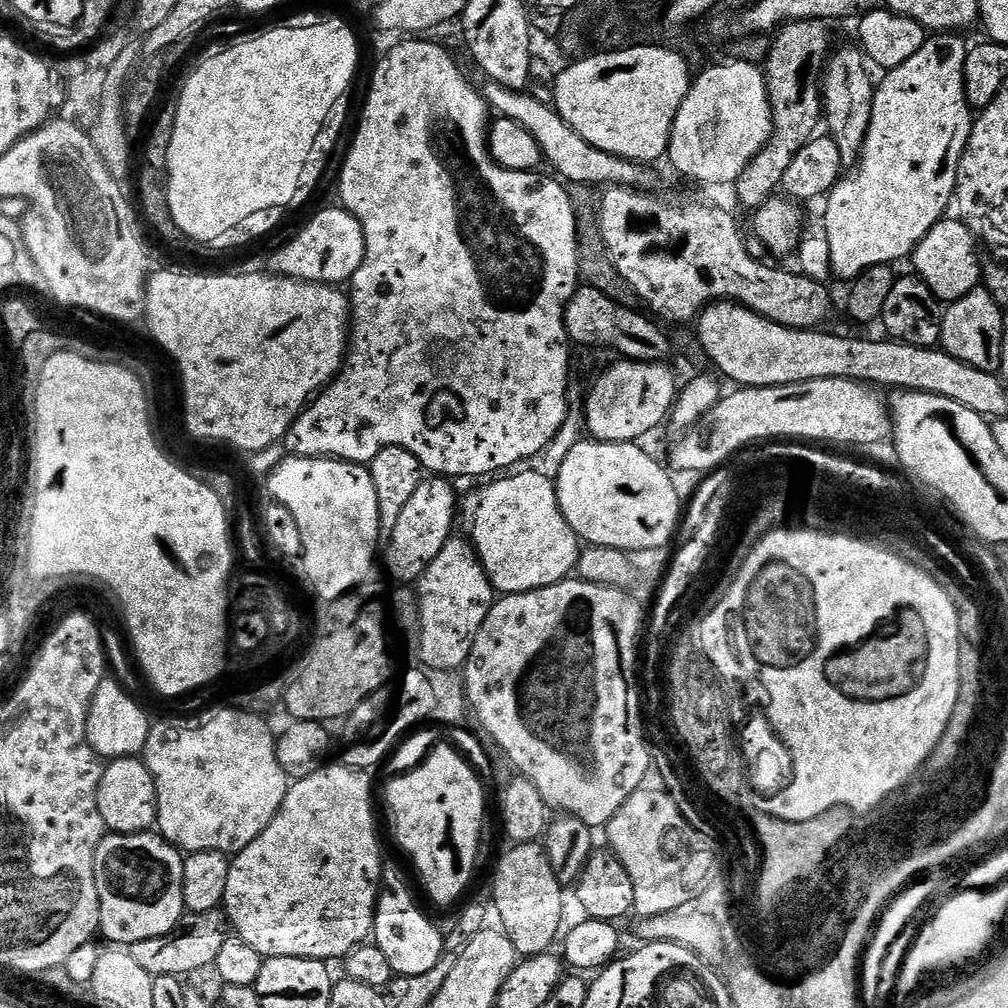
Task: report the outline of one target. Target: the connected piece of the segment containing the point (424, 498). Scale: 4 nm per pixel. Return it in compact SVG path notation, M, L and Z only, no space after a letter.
M448 478L421 479L418 490L410 494L398 522L394 526L394 534L386 541L388 548L384 552L384 564L396 582L416 582L424 572L442 554L442 546L453 539L452 523L458 520L458 496L452 489L453 481Z

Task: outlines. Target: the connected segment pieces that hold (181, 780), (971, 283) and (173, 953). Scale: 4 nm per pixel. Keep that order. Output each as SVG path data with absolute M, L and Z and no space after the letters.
M235 706L220 708L200 721L189 724L156 724L148 730L142 759L156 787L156 823L159 835L185 853L242 851L278 814L290 787L276 753L277 737L255 712L242 712Z
M959 218L939 220L928 231L926 238L912 253L911 263L916 263L915 275L923 280L941 302L961 300L966 294L976 289L982 280L982 259L976 253L977 237L968 229L967 224Z
M220 908L205 912L188 912L165 936L146 938L142 942L130 945L134 962L151 976L179 976L188 978L191 972L211 969L215 965L222 945L228 941L230 925L227 912Z

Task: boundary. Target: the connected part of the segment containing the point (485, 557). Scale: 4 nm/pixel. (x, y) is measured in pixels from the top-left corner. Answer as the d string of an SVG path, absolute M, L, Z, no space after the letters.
M517 471L515 474L505 475L503 478L493 479L491 482L488 482L488 483L493 482L493 484L488 484L485 486L485 488L480 488L477 490L477 492L470 493L469 496L465 498L465 500L464 497L462 500L462 520L465 520L465 522L468 524L472 524L472 533L470 533L470 539L472 542L472 547L475 548L476 550L476 557L480 559L480 565L482 565L486 570L486 574L488 575L488 581L490 581L490 583L492 584L493 589L495 589L495 591L500 594L511 594L513 592L533 592L534 590L538 590L539 588L545 588L546 586L550 586L551 584L557 584L557 582L559 582L560 580L569 579L569 577L571 577L573 573L575 573L576 563L578 562L578 558L580 557L580 553L582 551L582 541L580 537L577 536L576 531L574 531L574 529L568 525L568 523L566 522L566 518L562 514L562 510L558 506L558 498L556 497L556 486L553 477L551 475L543 476L543 474L540 472L520 472L520 473L519 472L520 471Z

